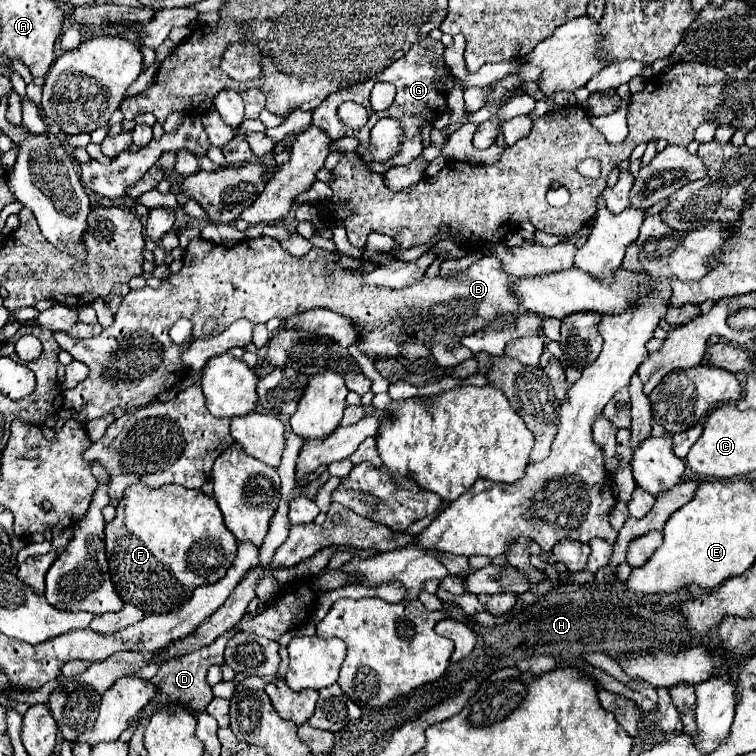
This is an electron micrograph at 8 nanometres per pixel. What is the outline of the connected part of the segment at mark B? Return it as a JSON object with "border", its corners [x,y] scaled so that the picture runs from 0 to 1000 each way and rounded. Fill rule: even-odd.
{"border":[[[356,312],[324,315],[306,328],[295,328],[292,323],[274,320],[269,315],[255,315],[242,339],[242,354],[234,362],[226,362],[213,373],[213,381],[187,381],[173,384],[155,410],[155,418],[144,434],[139,434],[126,447],[94,447],[86,439],[73,439],[75,455],[89,463],[99,476],[118,484],[118,497],[104,505],[97,516],[89,516],[86,537],[97,540],[99,545],[112,550],[112,558],[136,553],[149,545],[149,540],[163,540],[165,545],[181,537],[194,537],[208,529],[208,524],[218,516],[231,513],[250,497],[250,489],[239,479],[239,468],[247,458],[234,458],[224,447],[224,434],[237,421],[247,421],[255,426],[255,447],[266,447],[269,437],[266,429],[276,418],[287,421],[290,437],[298,437],[316,421],[327,421],[337,429],[353,426],[361,418],[382,421],[388,415],[398,415],[414,407],[435,407],[467,423],[478,439],[478,466],[493,474],[515,474],[530,468],[530,455],[536,452],[589,452],[599,458],[604,444],[626,442],[642,434],[655,418],[657,410],[665,413],[665,423],[673,431],[689,415],[687,394],[681,392],[679,365],[673,365],[665,354],[665,347],[655,339],[639,339],[636,344],[626,347],[610,365],[602,368],[565,368],[560,365],[546,378],[533,384],[515,384],[515,381],[485,381],[480,373],[480,362],[467,357],[448,357],[443,352],[443,336],[430,333],[425,328],[411,328],[409,336],[393,341],[385,339],[372,328],[372,323]]]}

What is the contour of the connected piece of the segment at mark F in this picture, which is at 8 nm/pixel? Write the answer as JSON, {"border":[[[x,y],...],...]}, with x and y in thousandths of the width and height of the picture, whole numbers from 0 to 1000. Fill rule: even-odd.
{"border":[[[179,640],[168,646],[155,667],[155,683],[139,696],[139,720],[144,757],[155,783],[165,788],[165,796],[184,799],[184,804],[192,804],[197,812],[224,810],[226,804],[247,796],[258,775],[292,767],[313,733],[313,714],[300,701],[284,661],[266,648],[250,648],[237,640],[221,640],[213,646]]]}

